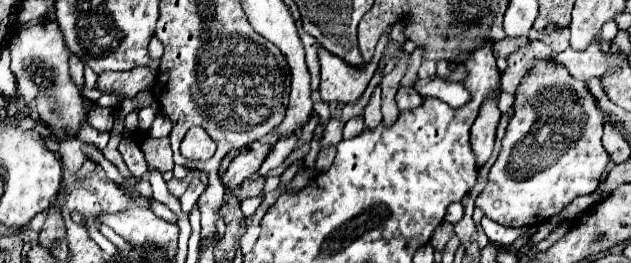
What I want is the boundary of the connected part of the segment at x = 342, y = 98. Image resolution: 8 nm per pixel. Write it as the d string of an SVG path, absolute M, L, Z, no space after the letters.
M391 26L385 30L385 34L381 36L381 42L375 48L373 60L369 64L365 64L363 68L355 68L355 66L347 66L345 60L339 60L339 56L327 52L325 48L319 48L319 62L321 62L321 100L327 104L347 104L347 102L355 102L363 90L367 88L369 80L375 74L375 68L379 64L379 58L383 54L383 48L387 44Z

